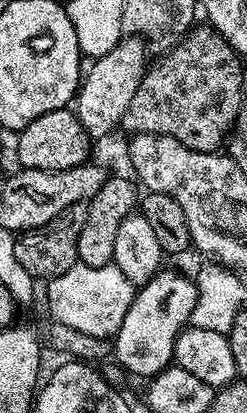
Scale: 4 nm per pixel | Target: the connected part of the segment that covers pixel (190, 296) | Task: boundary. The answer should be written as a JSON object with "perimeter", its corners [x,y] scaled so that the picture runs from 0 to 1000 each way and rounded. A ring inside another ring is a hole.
{"perimeter":[[[684,646],[660,649],[595,690],[571,692],[547,707],[534,724],[534,743],[518,743],[518,763],[502,763],[502,782],[486,782],[474,806],[453,818],[466,864],[457,864],[457,872],[514,906],[547,903],[551,910],[579,913],[579,918],[628,913],[636,903],[700,877],[704,833],[713,821],[737,809],[737,799],[757,794],[794,729],[798,695],[789,673],[769,666],[749,671],[745,663],[717,661],[713,654],[684,651]]]}

